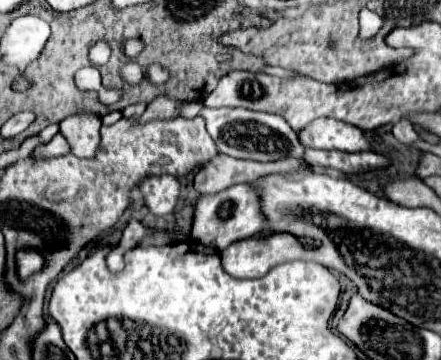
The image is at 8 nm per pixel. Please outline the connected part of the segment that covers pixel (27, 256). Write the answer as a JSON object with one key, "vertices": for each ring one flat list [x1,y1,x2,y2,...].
{"vertices":[[24,248,24,250,16,252,16,274,22,280,28,280,28,276,38,274,44,266,46,266,46,258,38,250]]}

